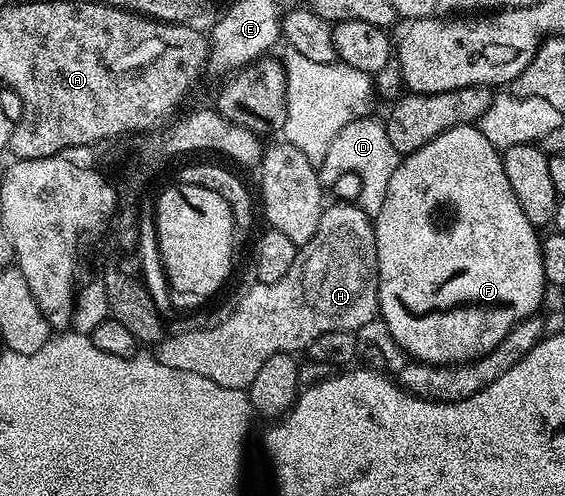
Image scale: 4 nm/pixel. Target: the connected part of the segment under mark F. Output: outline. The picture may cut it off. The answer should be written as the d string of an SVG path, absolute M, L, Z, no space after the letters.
M473 124L467 126L456 126L447 132L443 132L439 136L435 136L435 140L431 140L427 144L423 144L423 148L419 148L414 154L406 154L402 157L401 162L395 168L395 176L391 176L391 184L387 184L387 196L383 200L383 208L375 215L375 229L377 231L377 259L379 260L379 300L381 301L381 309L379 311L380 321L387 324L387 328L395 336L395 340L405 351L410 359L416 360L418 363L429 363L437 366L460 366L461 363L471 363L477 358L483 358L500 345L505 336L512 332L512 329L520 322L527 318L532 318L538 313L537 309L541 306L541 301L545 298L545 289L547 283L545 281L545 273L543 272L543 256L541 255L542 239L539 237L538 227L531 224L531 220L527 220L527 216L523 212L523 208L519 204L519 200L515 196L515 192L511 188L511 180L507 180L507 172L503 168L503 160L501 159L502 151L496 150L491 144L491 140L487 140L487 136L483 136L483 132Z

